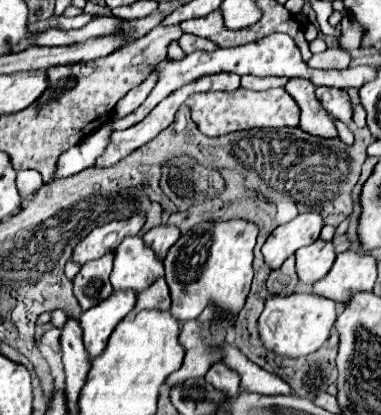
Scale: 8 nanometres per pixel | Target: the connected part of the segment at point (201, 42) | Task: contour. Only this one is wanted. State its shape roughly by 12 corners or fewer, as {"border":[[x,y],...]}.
{"border":[[184,34],[180,46],[186,54],[194,50],[216,50],[208,38]]}

